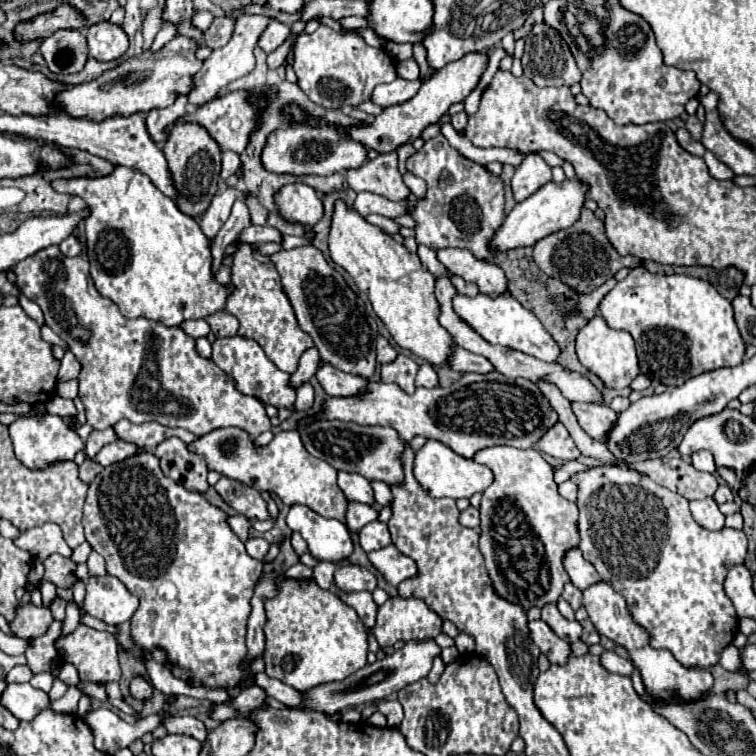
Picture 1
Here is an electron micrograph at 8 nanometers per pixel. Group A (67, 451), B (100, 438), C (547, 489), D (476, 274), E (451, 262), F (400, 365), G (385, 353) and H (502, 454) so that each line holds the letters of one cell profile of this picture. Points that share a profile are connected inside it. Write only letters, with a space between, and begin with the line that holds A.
A
B
C H
D E
F
G

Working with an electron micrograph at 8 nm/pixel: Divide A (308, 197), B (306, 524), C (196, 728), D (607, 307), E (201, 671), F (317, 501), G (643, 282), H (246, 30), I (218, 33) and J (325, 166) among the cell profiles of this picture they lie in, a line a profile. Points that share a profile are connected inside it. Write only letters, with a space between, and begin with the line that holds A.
A
B
C
D G
E
F
H
I
J

